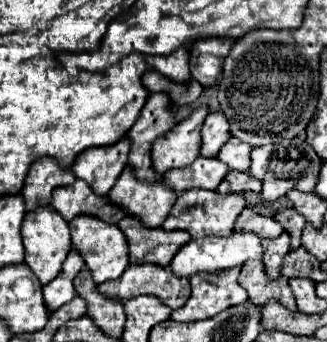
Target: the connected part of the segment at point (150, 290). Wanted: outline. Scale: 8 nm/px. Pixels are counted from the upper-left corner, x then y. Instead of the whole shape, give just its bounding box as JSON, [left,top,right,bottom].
[98,264,190,310]

